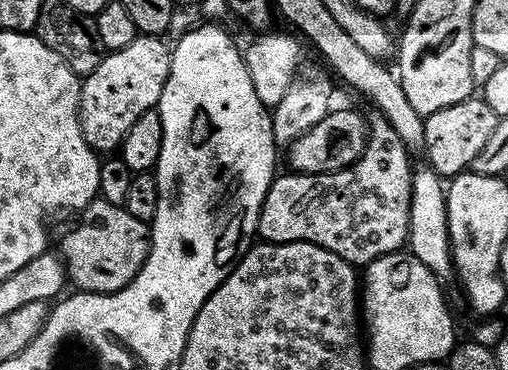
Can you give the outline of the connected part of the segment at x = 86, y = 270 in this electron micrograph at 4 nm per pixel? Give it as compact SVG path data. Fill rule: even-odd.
M96 198L77 213L78 221L58 236L57 255L62 261L69 283L79 292L119 292L136 278L150 253L151 225L132 218L124 206Z

